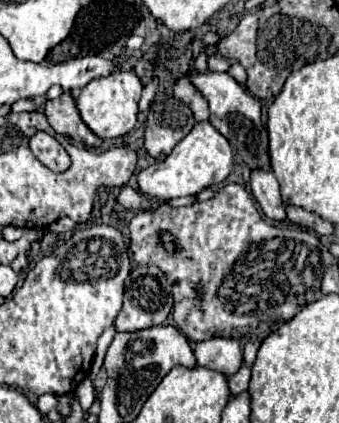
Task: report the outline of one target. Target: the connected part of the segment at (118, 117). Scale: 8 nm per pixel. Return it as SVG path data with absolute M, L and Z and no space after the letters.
M116 71L114 75L92 79L80 93L76 105L82 115L82 121L102 139L114 139L126 135L138 117L138 101L142 95L142 81L134 71Z

